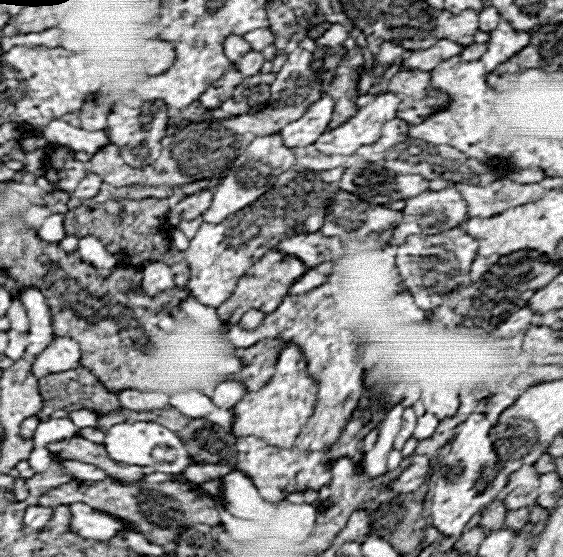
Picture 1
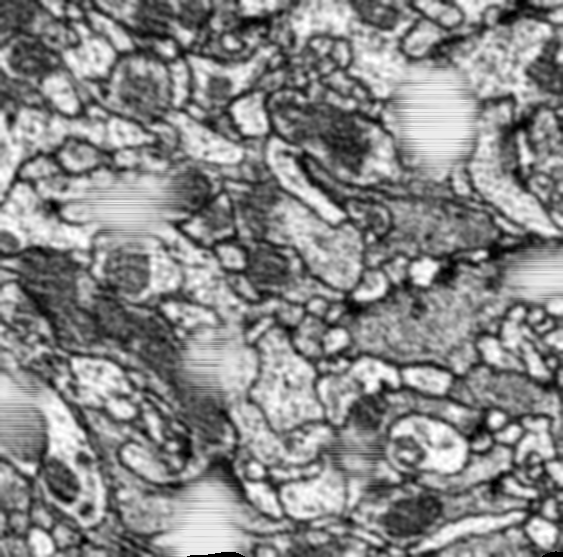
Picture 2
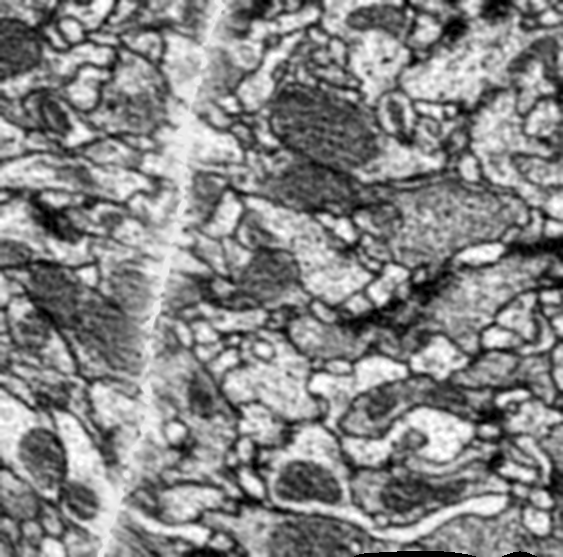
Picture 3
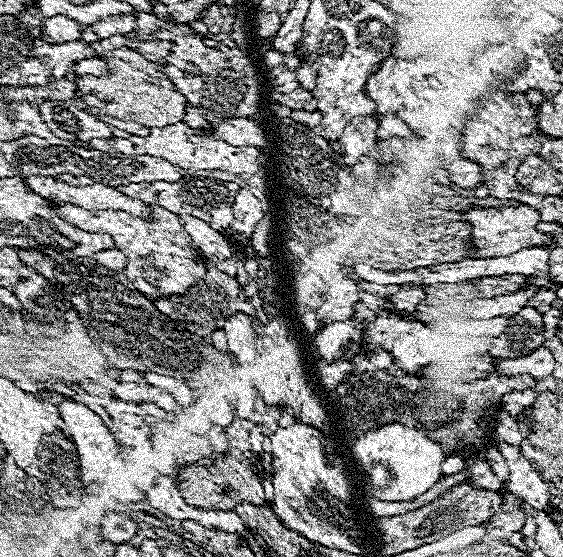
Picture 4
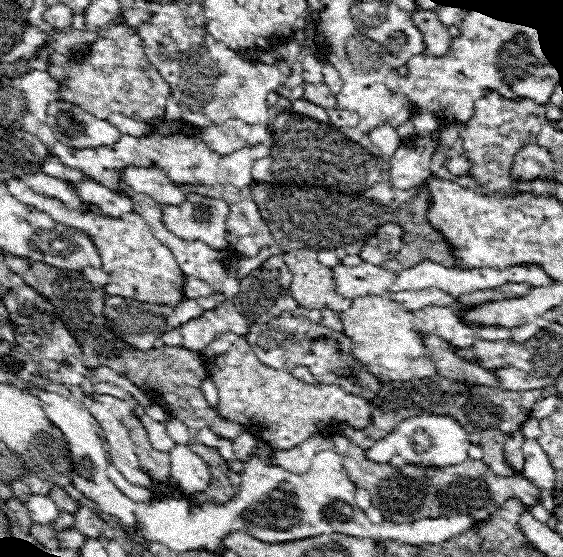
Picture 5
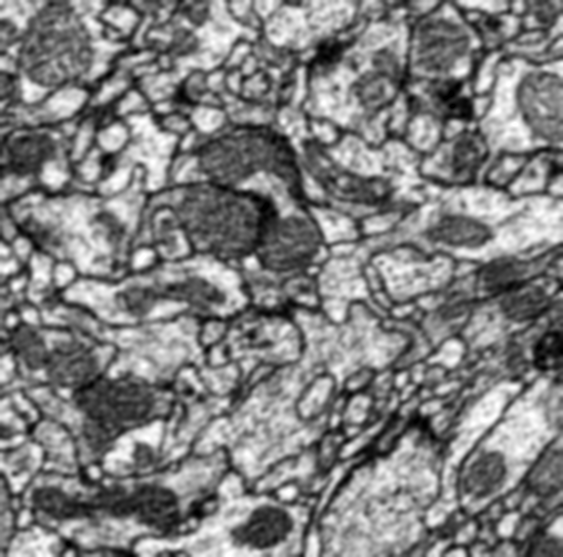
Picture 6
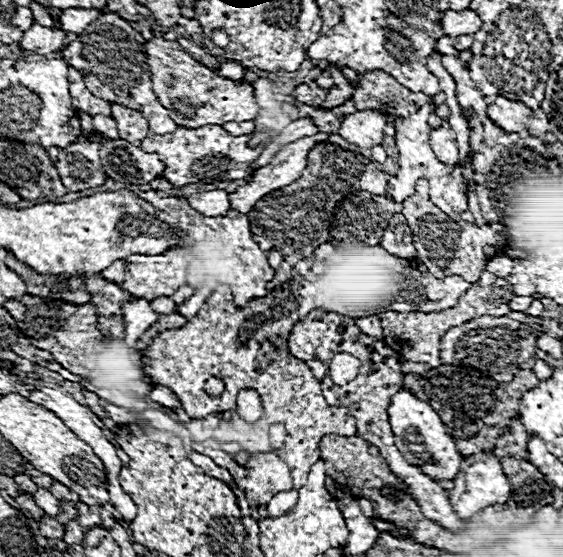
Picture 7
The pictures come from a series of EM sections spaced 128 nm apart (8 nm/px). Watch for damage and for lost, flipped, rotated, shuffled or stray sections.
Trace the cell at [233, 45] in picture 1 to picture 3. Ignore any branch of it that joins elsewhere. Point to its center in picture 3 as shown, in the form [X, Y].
[338, 50]

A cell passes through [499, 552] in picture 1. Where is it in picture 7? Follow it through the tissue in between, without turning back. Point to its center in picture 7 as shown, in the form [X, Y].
[45, 499]

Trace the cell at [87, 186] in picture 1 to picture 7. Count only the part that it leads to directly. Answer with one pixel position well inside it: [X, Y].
[443, 142]

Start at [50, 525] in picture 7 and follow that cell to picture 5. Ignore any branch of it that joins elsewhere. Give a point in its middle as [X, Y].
[44, 533]

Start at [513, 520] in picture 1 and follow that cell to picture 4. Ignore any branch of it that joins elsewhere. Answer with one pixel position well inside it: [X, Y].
[39, 528]

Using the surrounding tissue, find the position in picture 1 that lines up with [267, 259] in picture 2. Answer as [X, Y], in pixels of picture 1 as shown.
[294, 260]

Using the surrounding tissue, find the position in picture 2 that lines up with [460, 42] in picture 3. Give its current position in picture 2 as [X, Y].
[467, 44]

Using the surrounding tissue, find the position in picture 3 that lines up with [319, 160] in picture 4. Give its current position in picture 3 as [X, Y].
[363, 135]

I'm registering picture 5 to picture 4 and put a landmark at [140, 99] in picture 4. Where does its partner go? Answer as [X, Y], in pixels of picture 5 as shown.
[128, 85]

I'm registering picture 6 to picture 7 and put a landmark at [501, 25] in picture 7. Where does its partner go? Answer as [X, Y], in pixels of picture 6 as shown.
[70, 20]

